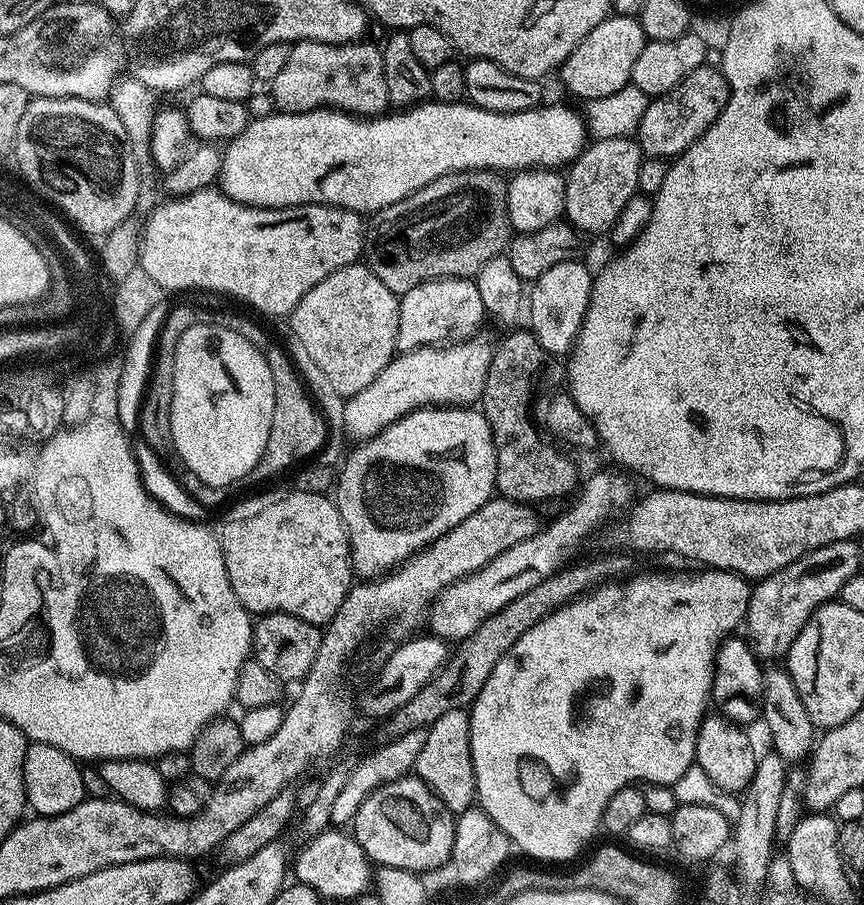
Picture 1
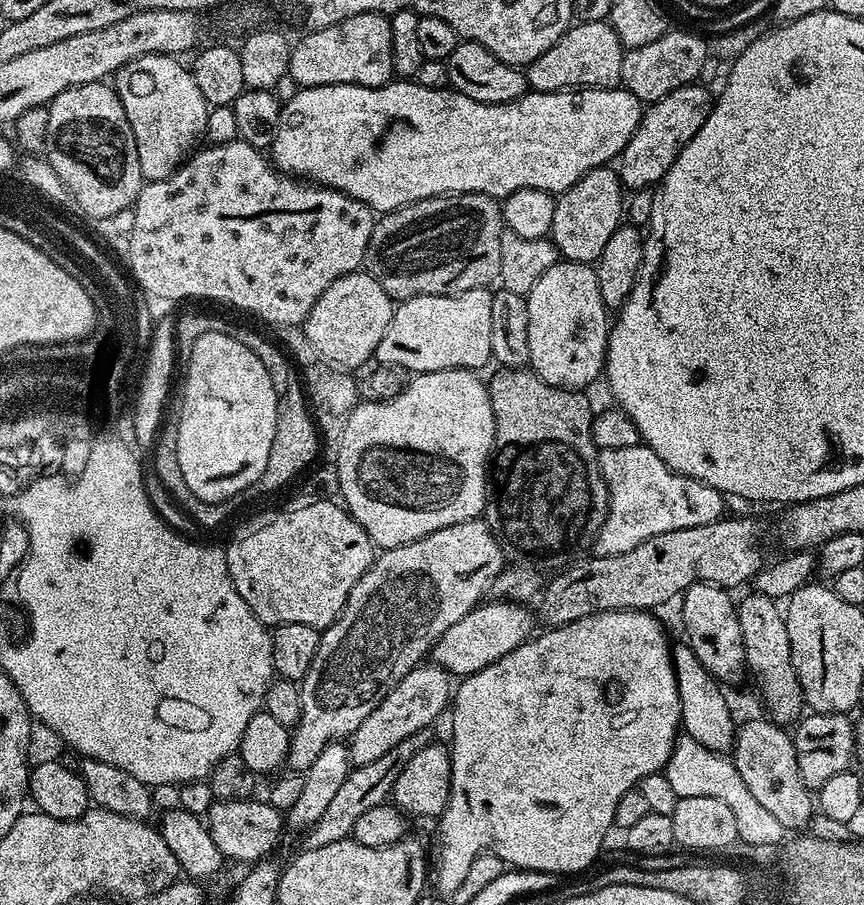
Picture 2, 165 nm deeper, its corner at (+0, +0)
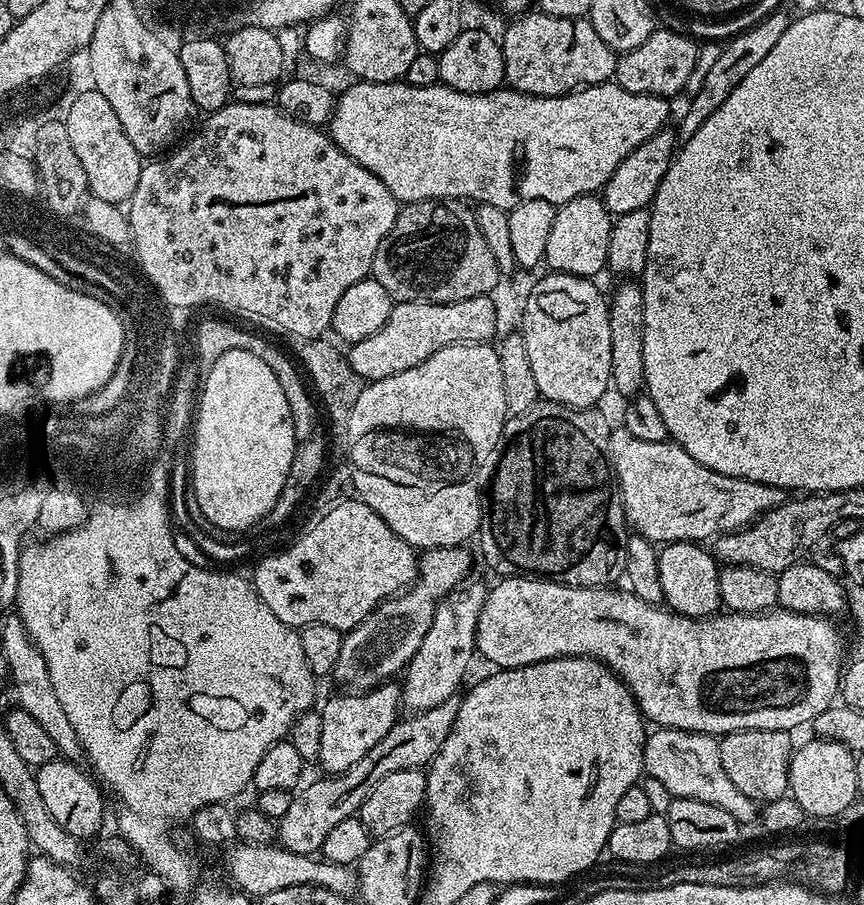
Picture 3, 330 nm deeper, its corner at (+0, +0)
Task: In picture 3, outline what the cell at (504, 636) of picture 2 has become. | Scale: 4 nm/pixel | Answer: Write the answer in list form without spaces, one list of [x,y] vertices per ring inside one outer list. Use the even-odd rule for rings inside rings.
[[[506,576],[495,581],[496,585],[488,588],[488,597],[484,600],[482,614],[478,614],[476,631],[476,652],[484,655],[497,669],[530,666],[534,662],[556,660],[560,656],[590,656],[593,660],[607,664],[632,691],[632,696],[640,708],[645,721],[662,728],[677,728],[687,732],[707,732],[709,734],[727,734],[741,732],[747,728],[758,730],[782,730],[792,732],[803,724],[811,725],[816,716],[822,714],[837,699],[842,669],[845,667],[844,640],[831,619],[823,616],[809,616],[807,612],[789,612],[787,610],[769,610],[767,612],[729,612],[714,616],[680,616],[664,606],[642,602],[630,590],[619,592],[619,587],[572,588],[560,584],[557,580],[537,580],[531,576]]]

